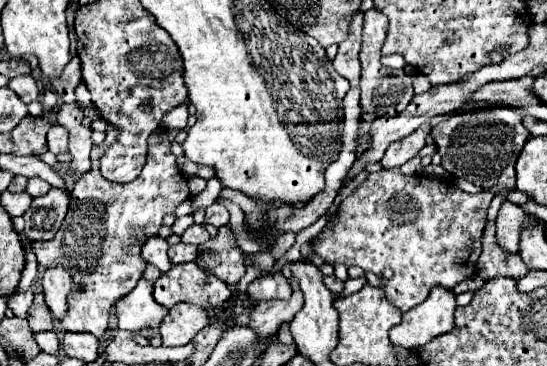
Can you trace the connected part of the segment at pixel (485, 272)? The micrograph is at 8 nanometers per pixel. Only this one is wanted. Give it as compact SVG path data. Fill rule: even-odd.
M490 221L486 225L482 245L484 245L484 249L476 261L476 271L484 281L494 279L496 275L520 279L528 273L528 267L524 265L524 261L518 253L508 253L498 245L496 235L494 235L494 221Z

